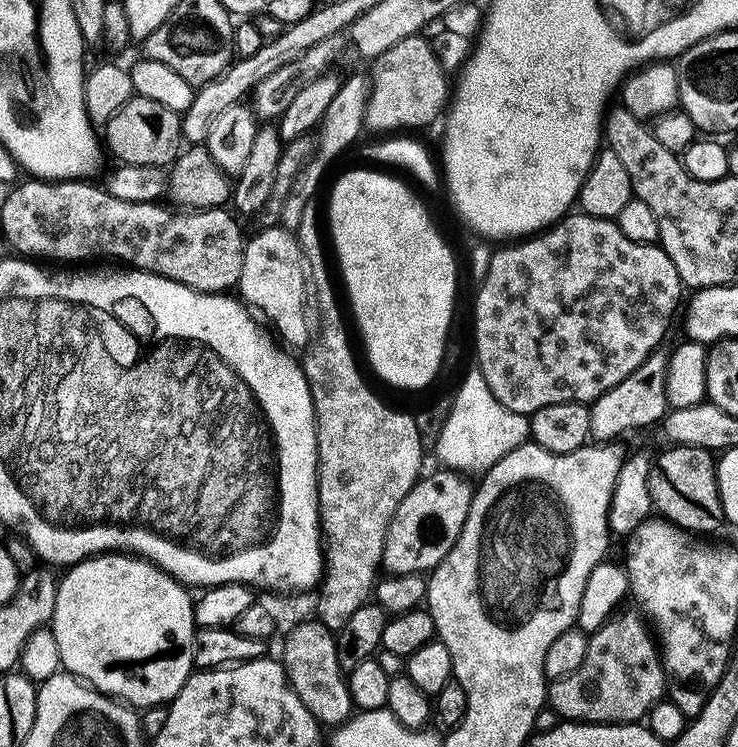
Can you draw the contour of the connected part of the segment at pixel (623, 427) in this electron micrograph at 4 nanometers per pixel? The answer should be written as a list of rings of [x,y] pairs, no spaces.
[[[654,354],[626,382],[591,405],[591,439],[600,444],[610,444],[633,429],[648,428],[656,423],[659,425],[670,410],[666,388],[668,370],[667,359]]]

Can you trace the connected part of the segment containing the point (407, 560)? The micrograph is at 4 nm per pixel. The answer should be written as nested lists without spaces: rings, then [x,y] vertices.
[[[451,469],[439,471],[430,477],[423,477],[416,484],[391,522],[381,564],[383,571],[391,577],[423,575],[435,571],[461,537],[470,506],[473,505],[475,487],[461,473]]]

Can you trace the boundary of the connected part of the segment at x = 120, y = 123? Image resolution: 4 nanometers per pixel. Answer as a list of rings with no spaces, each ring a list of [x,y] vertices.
[[[134,96],[104,128],[108,146],[120,160],[118,162],[135,168],[171,167],[178,158],[182,130],[184,131],[184,124],[179,113],[168,110],[158,102],[137,96]]]

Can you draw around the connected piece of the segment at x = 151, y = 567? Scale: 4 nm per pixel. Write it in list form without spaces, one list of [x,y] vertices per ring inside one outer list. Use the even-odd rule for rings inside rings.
[[[109,554],[107,556],[93,556],[90,560],[83,560],[78,565],[69,567],[65,576],[60,580],[58,590],[58,606],[54,610],[54,618],[50,630],[56,636],[58,650],[60,651],[60,663],[65,673],[71,674],[77,680],[87,682],[103,696],[111,696],[122,704],[137,710],[171,705],[172,701],[186,686],[186,682],[194,675],[196,668],[196,633],[198,627],[195,620],[194,596],[191,591],[180,581],[175,580],[170,574],[166,574],[148,560],[141,560],[131,554]]]

